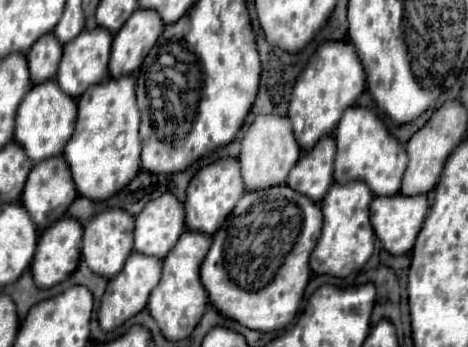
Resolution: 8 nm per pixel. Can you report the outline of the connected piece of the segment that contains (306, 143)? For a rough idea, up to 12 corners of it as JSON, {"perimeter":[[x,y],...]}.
{"perimeter":[[325,41],[299,73],[289,119],[303,149],[333,133],[365,89],[349,41]]}

